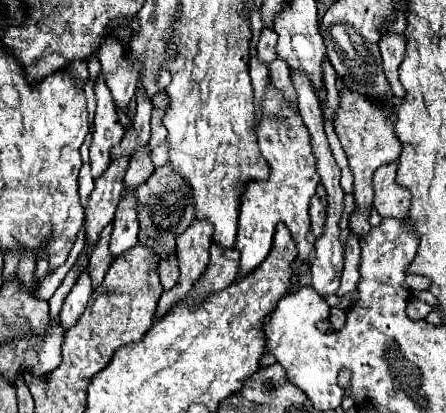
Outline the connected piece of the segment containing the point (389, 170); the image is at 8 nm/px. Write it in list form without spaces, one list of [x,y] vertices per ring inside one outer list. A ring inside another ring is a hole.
[[[391,162],[387,166],[381,166],[373,174],[373,190],[375,190],[373,208],[383,218],[405,220],[409,212],[409,192],[395,182],[395,172],[397,164]]]

